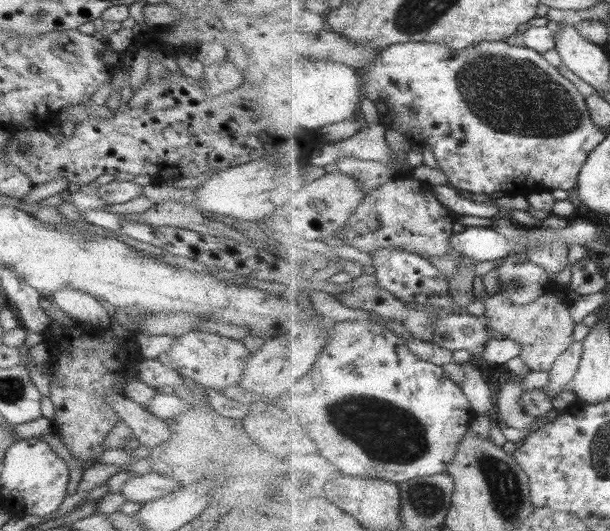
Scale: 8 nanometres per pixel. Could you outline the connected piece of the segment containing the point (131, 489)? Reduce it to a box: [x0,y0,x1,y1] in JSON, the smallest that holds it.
[122,471,179,503]

